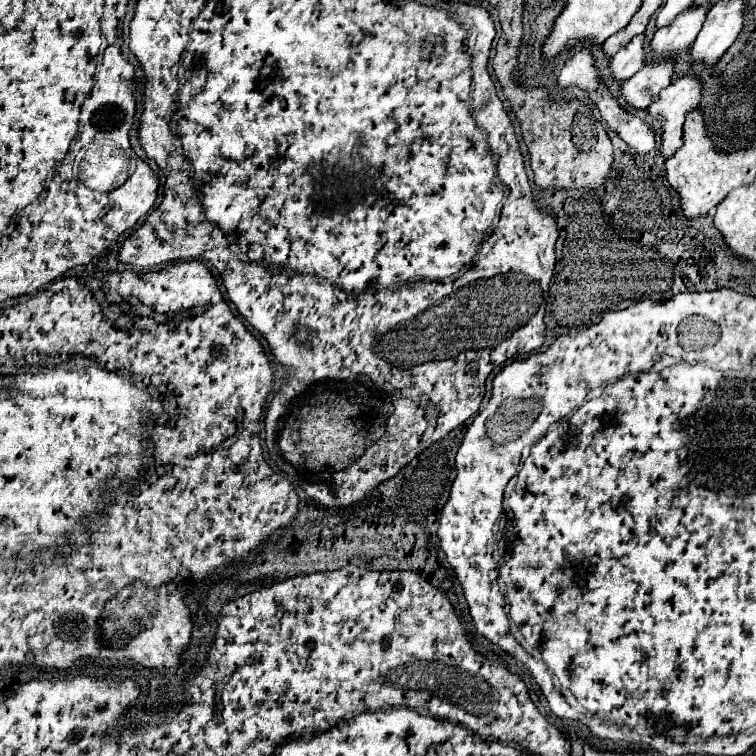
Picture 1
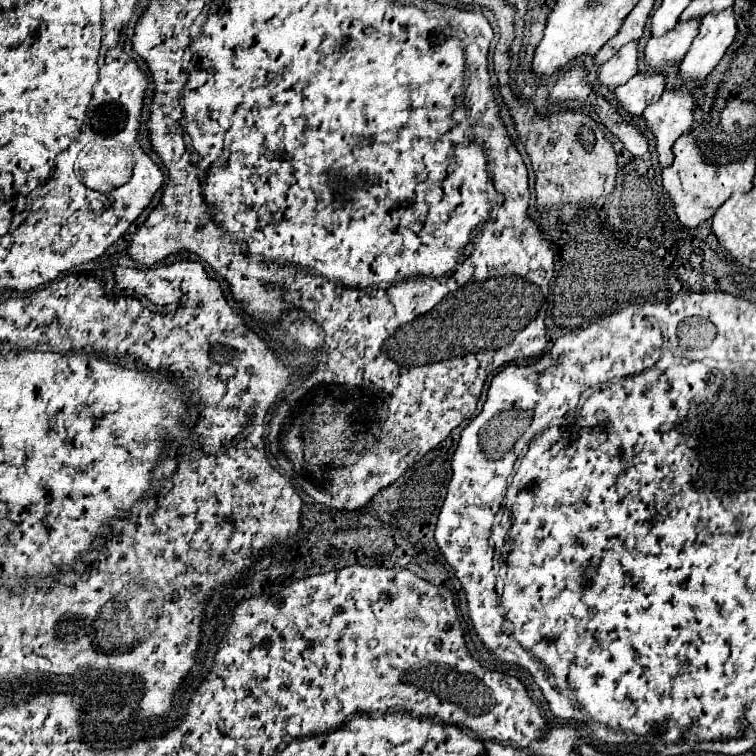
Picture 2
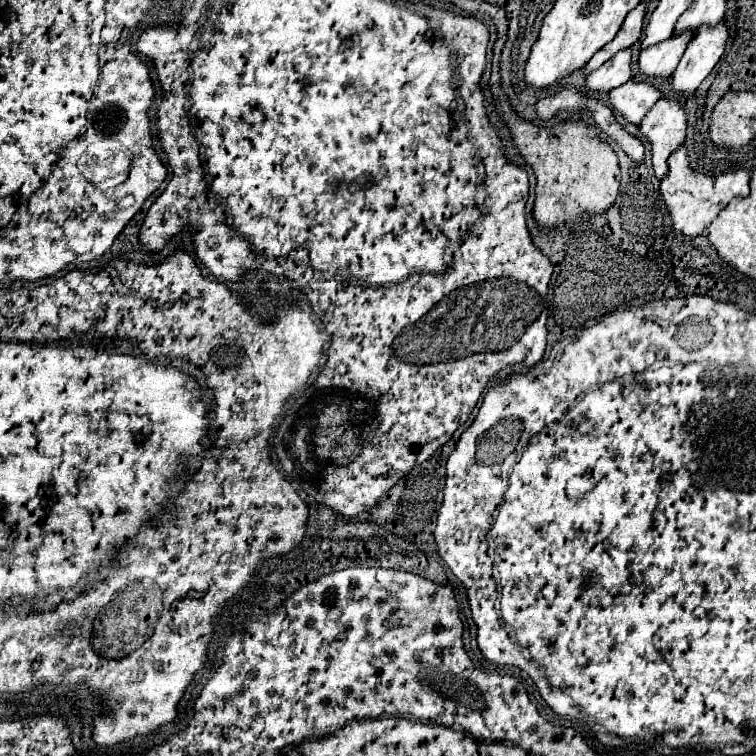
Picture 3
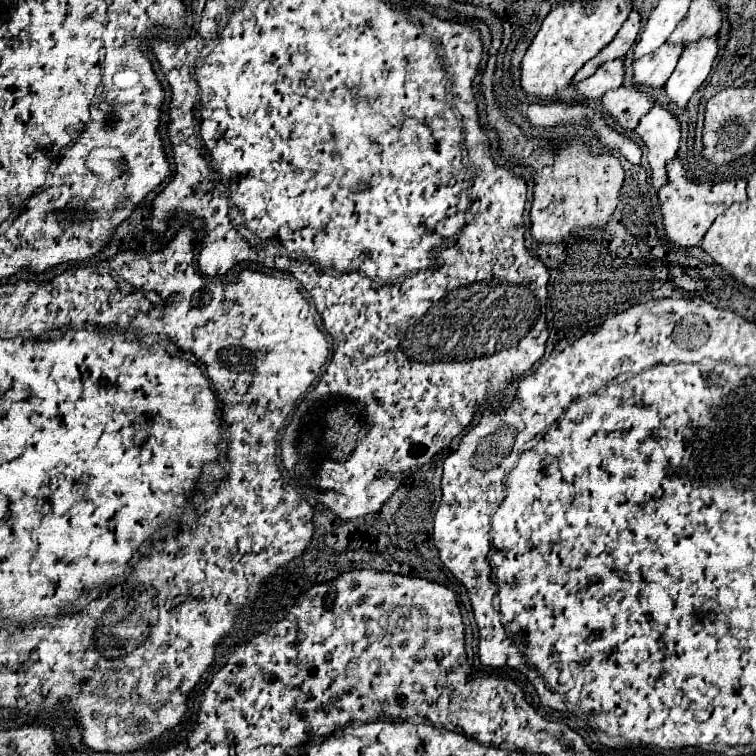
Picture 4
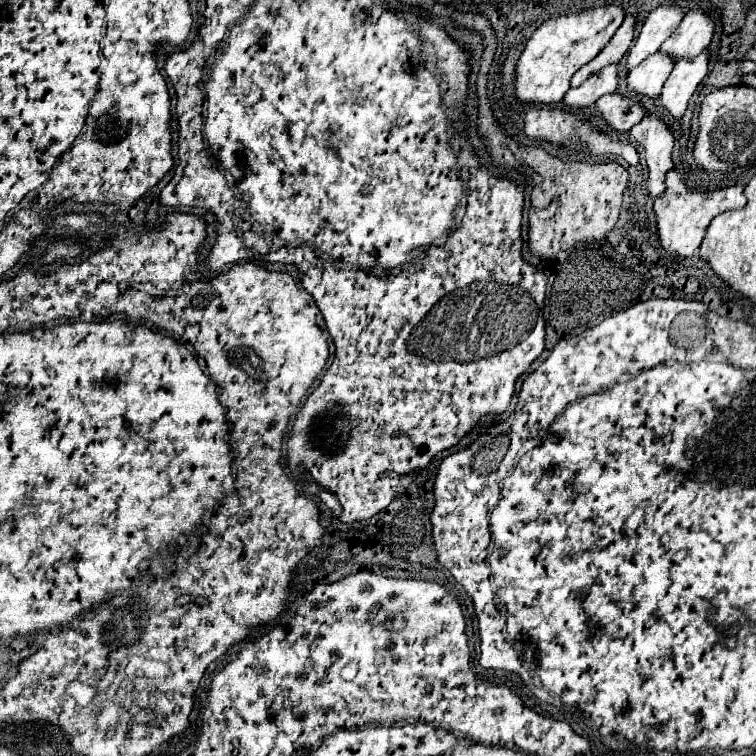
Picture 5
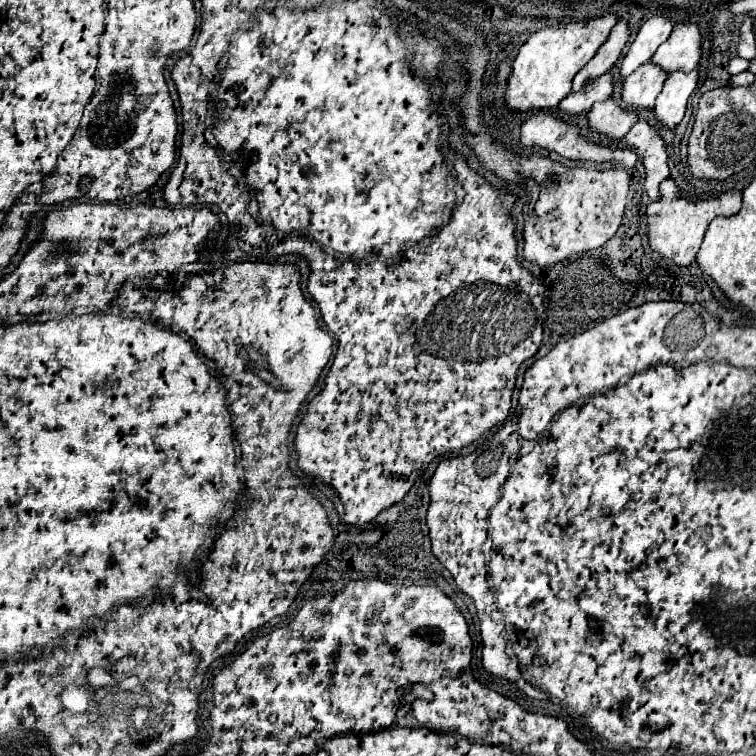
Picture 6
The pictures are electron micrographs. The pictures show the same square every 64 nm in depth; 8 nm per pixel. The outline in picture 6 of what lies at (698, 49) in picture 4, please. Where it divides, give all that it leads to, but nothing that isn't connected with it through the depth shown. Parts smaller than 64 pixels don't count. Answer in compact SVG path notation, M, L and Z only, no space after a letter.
M698 70L684 74L672 72L654 104L654 116L664 130L674 130L686 112L686 102L698 84Z

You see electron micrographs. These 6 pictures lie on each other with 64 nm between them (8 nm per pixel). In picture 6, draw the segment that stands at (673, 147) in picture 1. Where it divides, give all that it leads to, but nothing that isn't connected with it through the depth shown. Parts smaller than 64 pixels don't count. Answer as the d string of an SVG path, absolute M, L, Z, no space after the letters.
M636 122L632 130L622 138L622 142L626 148L640 152L642 164L646 168L644 188L652 202L658 200L660 198L658 186L668 178L668 166L666 166L668 154L660 134L648 122Z

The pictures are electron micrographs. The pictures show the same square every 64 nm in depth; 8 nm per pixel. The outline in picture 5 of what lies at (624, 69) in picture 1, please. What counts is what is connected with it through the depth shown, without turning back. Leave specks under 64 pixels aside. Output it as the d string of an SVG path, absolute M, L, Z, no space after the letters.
M612 64L612 66L606 66L602 68L598 74L594 74L592 78L588 78L582 86L578 88L570 88L564 96L564 104L568 108L574 108L574 110L582 110L582 108L588 108L592 106L600 96L604 94L612 94L618 86L618 68Z

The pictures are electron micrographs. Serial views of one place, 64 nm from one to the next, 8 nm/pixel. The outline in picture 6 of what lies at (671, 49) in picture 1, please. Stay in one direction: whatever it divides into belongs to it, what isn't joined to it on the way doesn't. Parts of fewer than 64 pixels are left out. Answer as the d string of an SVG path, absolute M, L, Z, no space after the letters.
M646 62L632 76L626 78L622 88L622 102L636 110L648 110L654 106L656 96L662 90L662 82L666 80L666 72L652 62Z

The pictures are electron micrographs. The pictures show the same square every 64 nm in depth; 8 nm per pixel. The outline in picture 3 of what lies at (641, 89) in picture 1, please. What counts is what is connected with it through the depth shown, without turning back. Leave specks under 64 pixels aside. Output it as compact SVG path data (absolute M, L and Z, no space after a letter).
M626 82L608 92L608 102L630 124L638 126L646 112L658 102L660 92L648 82Z

